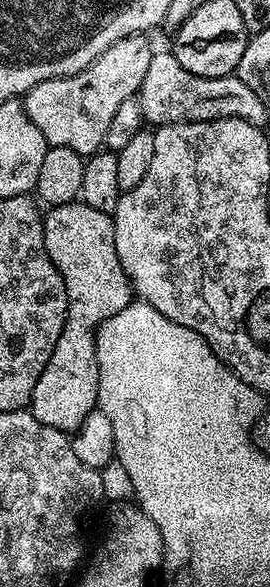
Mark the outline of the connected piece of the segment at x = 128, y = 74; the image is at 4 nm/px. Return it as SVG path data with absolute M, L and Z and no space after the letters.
M142 33L129 35L73 76L45 79L45 83L37 83L27 92L23 106L37 131L45 135L48 146L69 147L69 151L77 151L85 159L104 148L105 131L109 131L113 114L145 83L145 71L149 71L153 56L147 40Z

